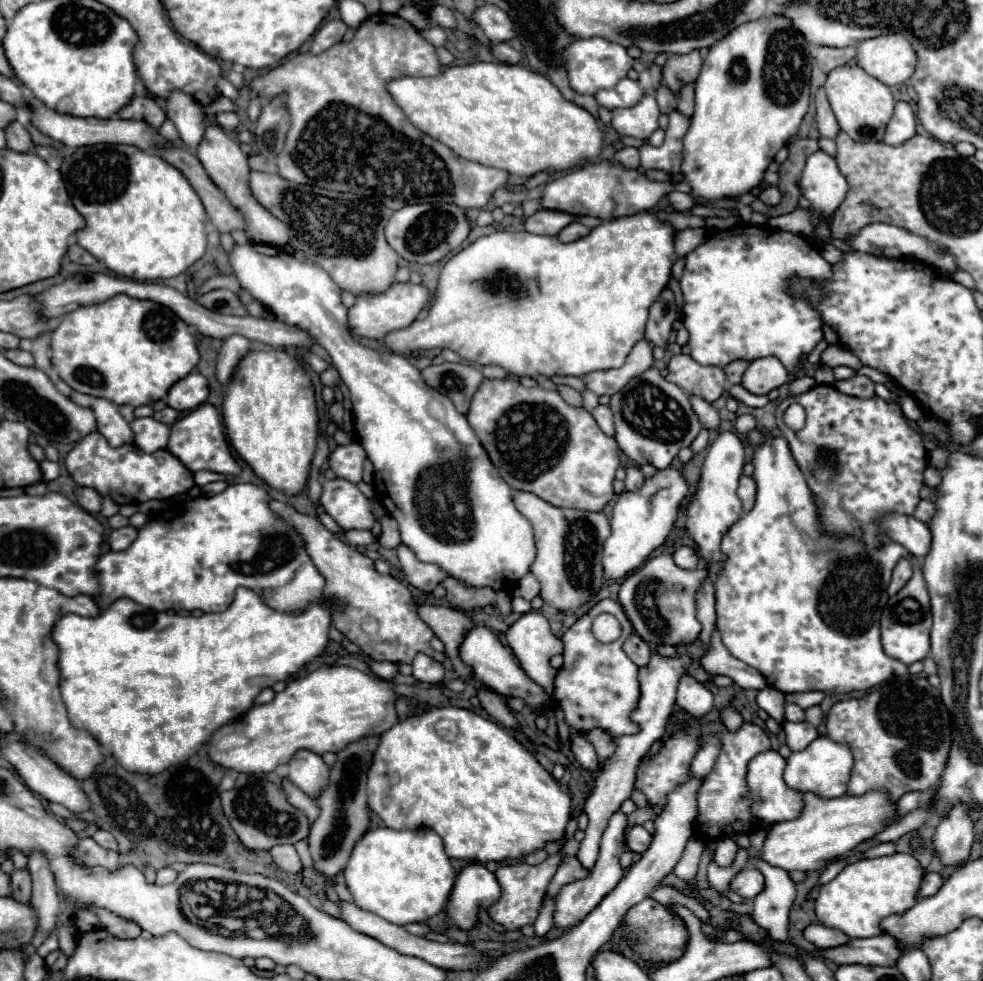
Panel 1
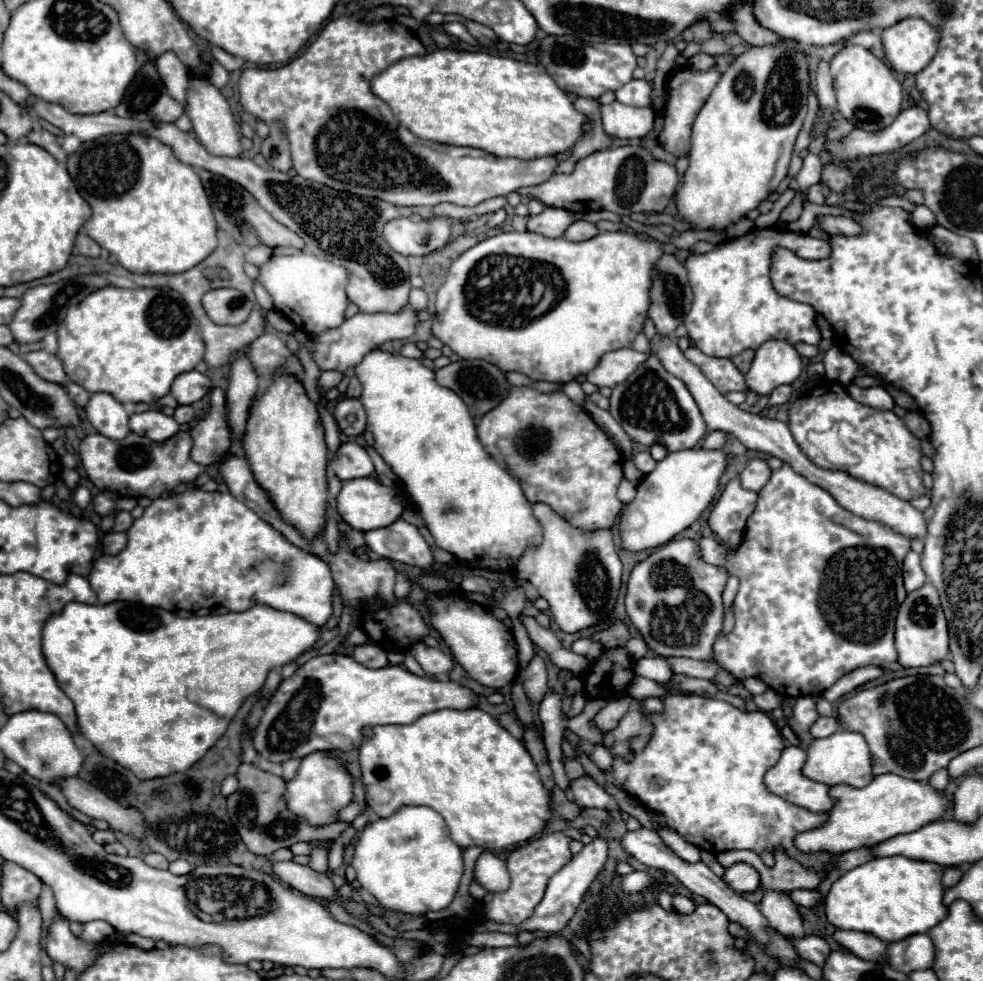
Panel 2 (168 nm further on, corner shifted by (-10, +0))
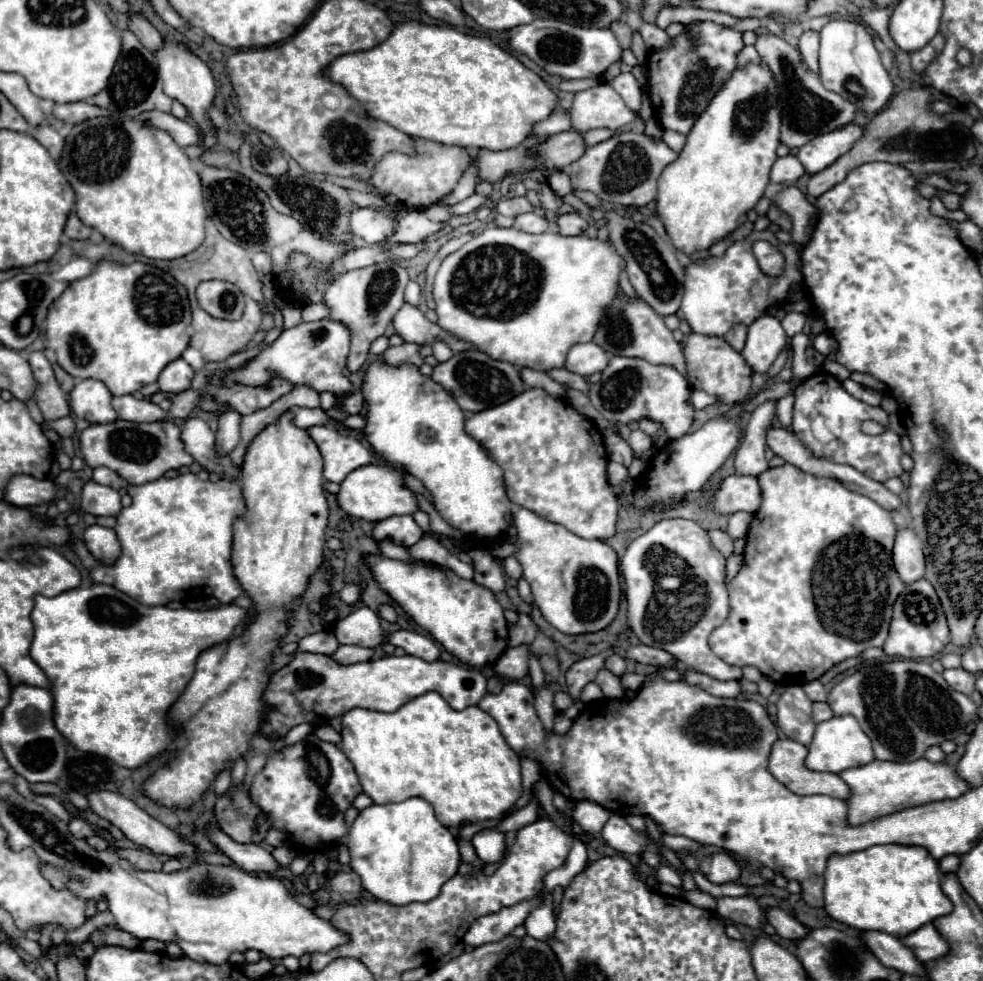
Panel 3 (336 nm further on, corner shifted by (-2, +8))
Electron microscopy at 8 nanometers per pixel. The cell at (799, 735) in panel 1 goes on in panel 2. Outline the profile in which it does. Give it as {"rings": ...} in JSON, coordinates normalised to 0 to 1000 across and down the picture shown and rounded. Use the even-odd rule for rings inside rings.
{"rings":[[[832,732],[826,742],[824,742],[824,748],[828,752],[840,752],[844,748],[848,748],[852,744],[852,734],[850,732]]]}

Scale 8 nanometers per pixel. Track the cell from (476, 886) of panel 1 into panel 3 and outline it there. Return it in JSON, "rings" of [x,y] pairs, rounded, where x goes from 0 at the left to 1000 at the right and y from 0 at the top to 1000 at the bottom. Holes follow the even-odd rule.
{"rings":[[[490,846],[480,854],[480,862],[492,881],[505,881],[513,873],[513,850],[505,846]]]}

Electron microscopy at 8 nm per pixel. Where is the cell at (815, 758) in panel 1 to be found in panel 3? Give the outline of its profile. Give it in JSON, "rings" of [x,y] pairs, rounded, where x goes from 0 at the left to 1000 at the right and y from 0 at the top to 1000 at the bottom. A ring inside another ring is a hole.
{"rings":[[[848,730],[846,734],[834,736],[828,746],[828,754],[822,760],[820,771],[820,783],[830,787],[846,787],[852,789],[863,783],[873,783],[889,775],[885,752],[877,746],[875,738],[869,734],[869,730]]]}

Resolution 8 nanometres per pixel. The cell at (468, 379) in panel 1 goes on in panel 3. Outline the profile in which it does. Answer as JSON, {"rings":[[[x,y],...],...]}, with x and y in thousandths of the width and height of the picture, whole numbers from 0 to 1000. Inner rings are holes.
{"rings":[[[486,357],[464,359],[458,367],[442,373],[439,387],[450,391],[462,404],[466,414],[474,420],[488,420],[488,418],[507,414],[507,412],[527,404],[533,398],[529,381],[521,371],[501,367],[498,363],[494,363]]]}

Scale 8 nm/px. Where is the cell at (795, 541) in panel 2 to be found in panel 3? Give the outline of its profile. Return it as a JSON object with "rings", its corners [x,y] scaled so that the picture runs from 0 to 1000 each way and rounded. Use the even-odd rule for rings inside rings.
{"rings":[[[798,473],[791,477],[781,477],[779,481],[775,481],[771,485],[771,493],[775,499],[775,516],[773,520],[767,524],[765,534],[761,538],[761,546],[759,546],[759,559],[757,559],[757,575],[753,579],[753,583],[749,585],[749,589],[743,593],[743,626],[741,630],[732,636],[732,640],[728,640],[722,646],[722,661],[724,665],[734,671],[739,677],[747,677],[747,679],[767,679],[771,681],[781,693],[789,695],[789,697],[798,697],[804,699],[806,697],[816,697],[816,695],[826,695],[830,691],[834,691],[838,685],[842,685],[846,679],[850,679],[852,675],[867,671],[867,669],[875,669],[881,661],[899,659],[899,652],[903,648],[903,636],[907,630],[907,616],[914,610],[914,606],[920,601],[920,593],[914,589],[909,577],[907,577],[907,557],[909,557],[909,546],[911,546],[911,536],[907,532],[907,526],[903,520],[899,520],[897,516],[893,516],[889,510],[865,502],[863,497],[859,497],[855,491],[844,489],[844,487],[828,487],[812,477],[808,477],[806,473]]]}

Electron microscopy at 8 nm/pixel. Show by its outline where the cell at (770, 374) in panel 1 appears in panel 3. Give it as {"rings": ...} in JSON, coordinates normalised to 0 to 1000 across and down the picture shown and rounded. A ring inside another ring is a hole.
{"rings":[[[773,322],[761,334],[761,347],[755,357],[757,367],[763,371],[765,379],[779,381],[793,359],[804,355],[804,345],[800,343],[793,328],[785,322]]]}

